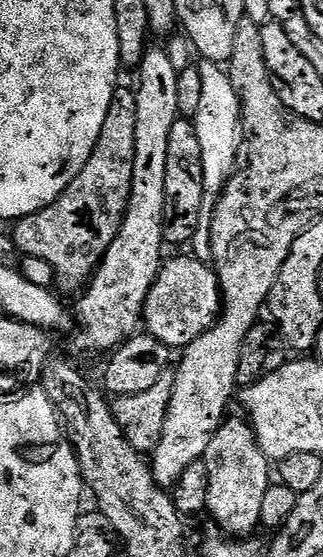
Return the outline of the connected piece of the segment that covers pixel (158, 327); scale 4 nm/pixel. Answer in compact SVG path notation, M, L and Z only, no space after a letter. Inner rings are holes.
M193 255L174 257L163 264L158 278L152 283L146 306L142 312L145 332L160 339L171 351L185 350L204 331L208 331L218 321L222 312L222 289L218 286L218 276L207 262Z

